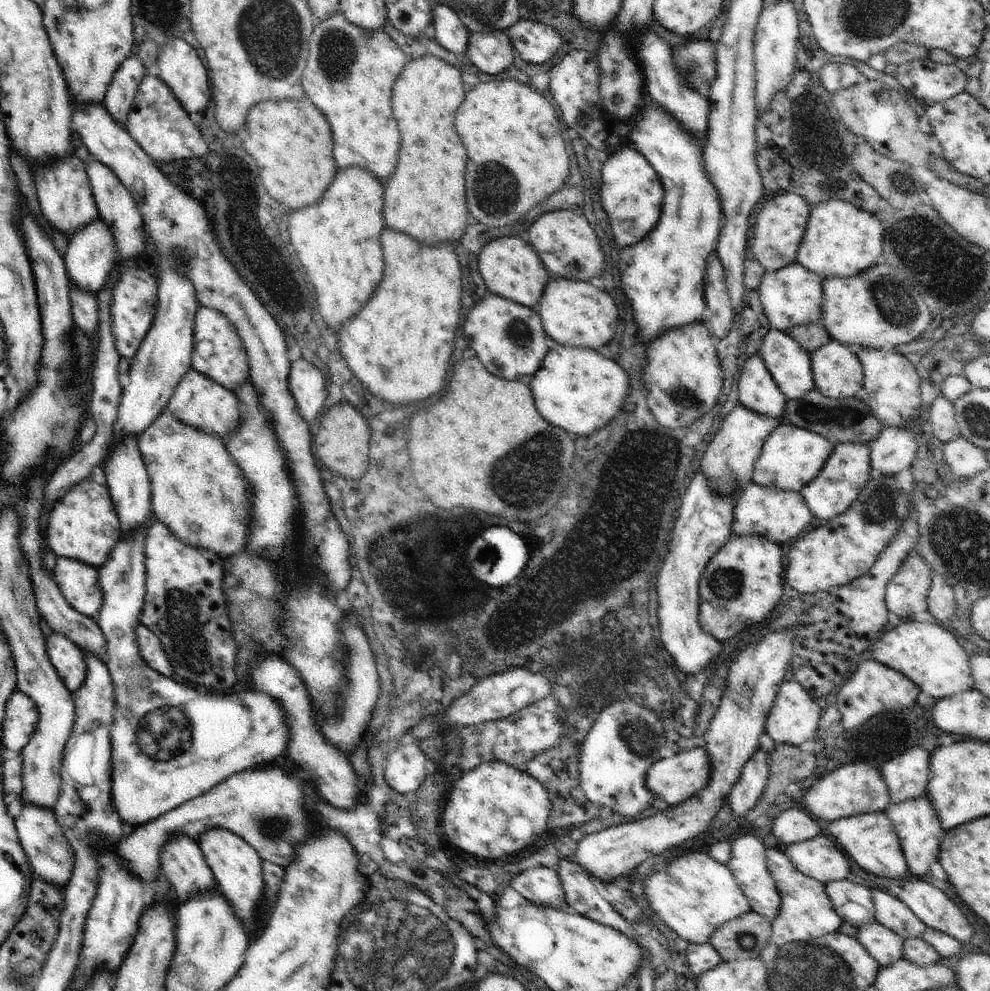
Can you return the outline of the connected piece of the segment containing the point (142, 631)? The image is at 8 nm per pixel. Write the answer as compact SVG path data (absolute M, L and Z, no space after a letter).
M138 622L138 626L136 626L135 635L142 660L144 660L152 670L158 672L158 674L173 677L174 670L172 670L172 663L168 656L166 656L166 651L160 640L156 638L156 635L140 622Z

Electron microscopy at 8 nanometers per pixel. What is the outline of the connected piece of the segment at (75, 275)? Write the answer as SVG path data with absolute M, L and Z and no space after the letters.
M96 218L92 224L84 226L82 230L78 230L72 238L70 238L70 244L68 244L68 252L64 256L66 260L66 270L68 270L68 276L72 280L72 284L78 288L82 286L86 292L90 292L92 296L97 295L102 286L106 284L108 280L108 274L112 270L112 266L119 262L118 260L118 248L116 248L116 242L114 242L114 236L108 228L108 224L100 218Z

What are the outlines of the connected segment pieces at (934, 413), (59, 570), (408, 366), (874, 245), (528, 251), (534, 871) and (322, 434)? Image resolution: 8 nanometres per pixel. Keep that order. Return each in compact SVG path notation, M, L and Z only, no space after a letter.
M942 394L934 400L934 404L929 408L926 426L943 443L950 442L950 440L960 436L960 429L957 427L955 419L954 405Z
M57 557L53 580L59 586L62 596L65 596L74 610L96 619L104 602L98 569L84 562Z
M384 230L380 242L386 264L384 278L364 310L344 322L338 332L338 346L352 374L378 400L394 406L404 406L412 402L422 402L428 396L434 396L444 386L446 366L454 348L454 334L460 322L460 266L450 244L426 248L410 236L392 230Z
M829 200L811 209L795 261L823 279L848 278L868 270L883 259L882 234L881 222L874 214L849 202Z
M504 235L502 238L488 242L480 251L477 257L477 264L478 272L482 275L491 294L508 298L508 300L513 300L531 309L536 309L540 298L542 298L542 292L544 292L546 284L548 284L548 281L552 278L551 272L544 266L541 257L538 256L533 246L526 241L525 236L508 237Z
M536 867L518 874L510 886L531 903L565 910L564 890L559 872L552 867Z
M341 402L328 410L320 422L320 430L314 438L314 454L316 464L326 464L332 472L356 480L366 474L368 468L371 430L368 420L362 418L362 414L352 408L352 404Z

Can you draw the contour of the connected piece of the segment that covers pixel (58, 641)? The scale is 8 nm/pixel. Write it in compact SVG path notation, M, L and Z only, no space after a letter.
M60 634L46 637L46 652L60 680L71 692L76 692L86 680L85 653L72 640Z

